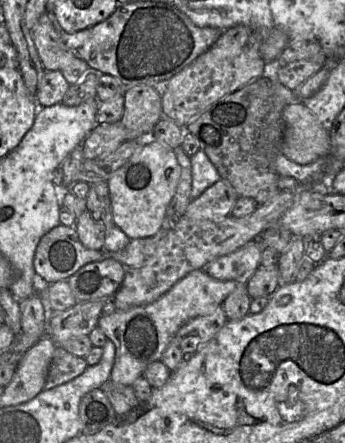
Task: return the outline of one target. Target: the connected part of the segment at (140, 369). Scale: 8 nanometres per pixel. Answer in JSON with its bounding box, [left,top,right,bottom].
[97,269,238,386]

